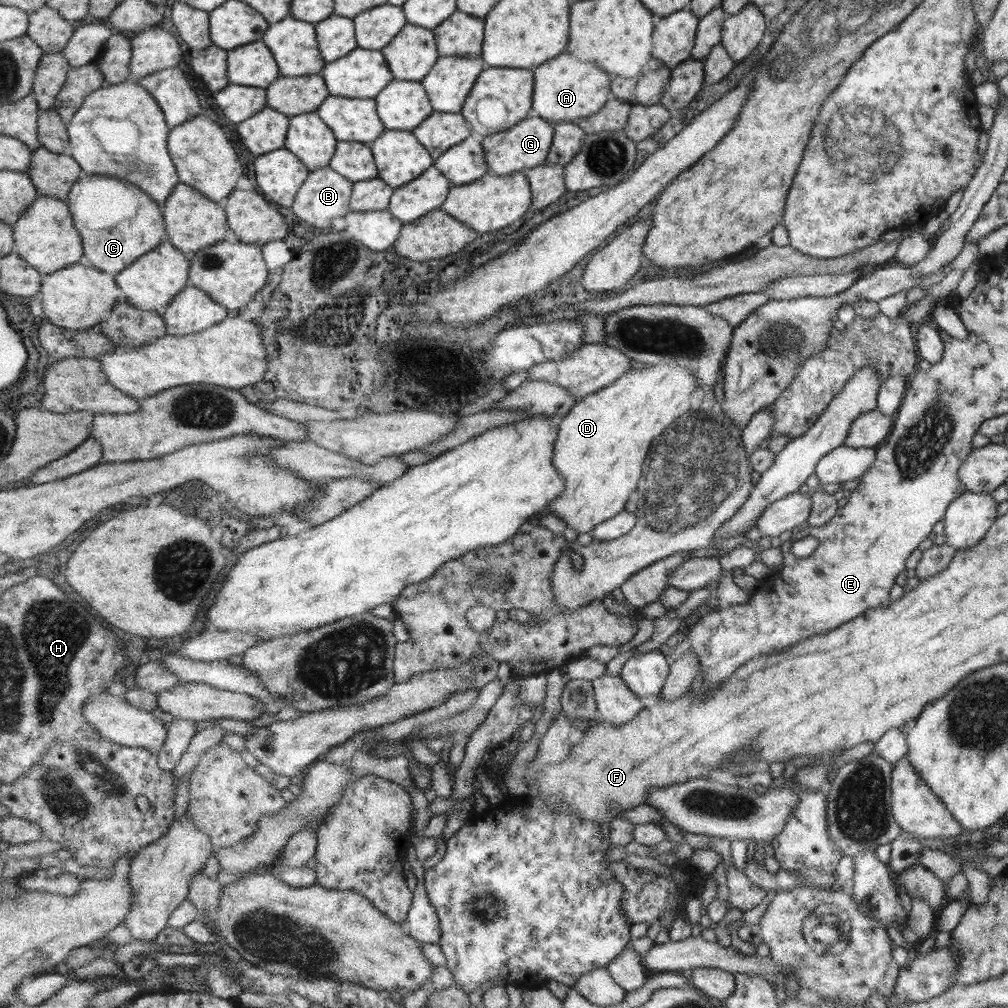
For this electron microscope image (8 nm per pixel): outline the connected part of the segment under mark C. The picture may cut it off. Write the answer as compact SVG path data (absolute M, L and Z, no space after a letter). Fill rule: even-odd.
M84 172L71 190L68 204L83 234L85 256L100 270L119 274L168 240L164 207L132 181Z

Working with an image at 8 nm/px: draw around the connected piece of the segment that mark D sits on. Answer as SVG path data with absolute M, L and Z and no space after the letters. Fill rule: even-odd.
M682 363L655 364L644 369L632 369L606 389L579 399L561 423L556 446L556 467L568 478L567 492L550 506L569 528L578 532L594 532L602 523L626 510L634 492L644 479L644 466L655 441L692 410L692 394L700 388L696 375Z

